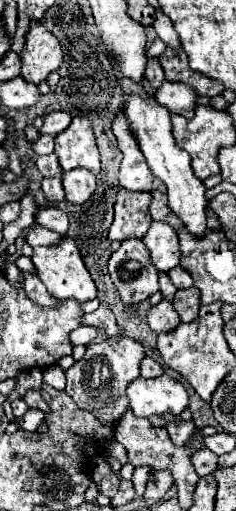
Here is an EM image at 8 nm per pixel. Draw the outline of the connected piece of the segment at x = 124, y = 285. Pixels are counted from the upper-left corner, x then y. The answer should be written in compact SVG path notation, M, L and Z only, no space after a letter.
M138 239L124 241L112 253L108 273L126 307L138 307L158 291L158 271L150 263L148 247Z

